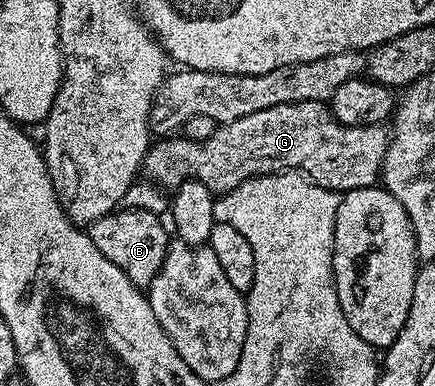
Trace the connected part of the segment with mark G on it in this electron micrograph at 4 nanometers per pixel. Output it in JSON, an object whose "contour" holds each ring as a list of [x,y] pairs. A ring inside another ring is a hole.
{"contour":[[[301,101],[280,103],[280,107],[219,124],[207,141],[190,141],[181,135],[155,140],[142,160],[142,168],[149,180],[167,191],[185,181],[198,180],[213,194],[221,195],[249,177],[301,171],[331,194],[341,195],[379,184],[389,146],[390,133],[385,124],[345,125],[335,119],[327,102]]]}

